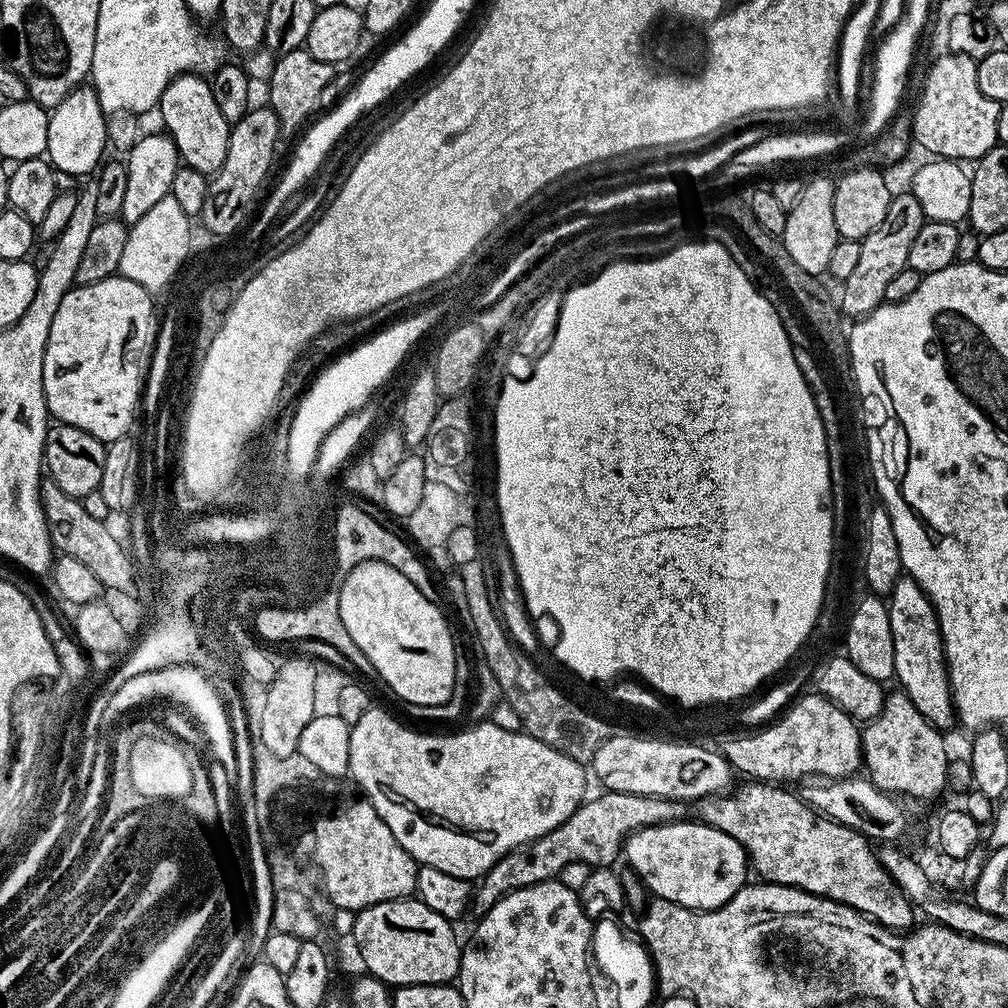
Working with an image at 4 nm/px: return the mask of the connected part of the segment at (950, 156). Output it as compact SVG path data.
M943 54L927 69L920 105L912 113L912 138L933 157L957 162L975 162L997 147L1000 105L978 90L976 61L969 56Z

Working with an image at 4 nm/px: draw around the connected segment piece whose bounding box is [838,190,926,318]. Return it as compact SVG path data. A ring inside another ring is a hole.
M905 190L901 196L900 193L893 195L886 210L886 218L882 218L882 223L874 226L874 230L870 230L870 234L866 234L860 241L862 254L858 258L858 267L850 273L850 278L842 282L841 288L844 289L840 292L838 307L845 317L868 316L877 306L885 303L886 286L908 267L910 246L925 223L923 208L911 191Z

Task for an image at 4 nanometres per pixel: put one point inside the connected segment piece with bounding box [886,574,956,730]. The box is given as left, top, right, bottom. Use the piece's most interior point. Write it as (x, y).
(921, 670)

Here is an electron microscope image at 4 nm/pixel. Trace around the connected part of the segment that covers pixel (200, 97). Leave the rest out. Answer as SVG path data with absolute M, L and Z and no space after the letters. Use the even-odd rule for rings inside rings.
M185 74L178 76L166 86L158 105L158 113L164 119L167 135L176 143L176 151L187 167L198 170L206 177L219 172L222 162L226 162L230 125L222 118L214 103L212 85L203 75Z

